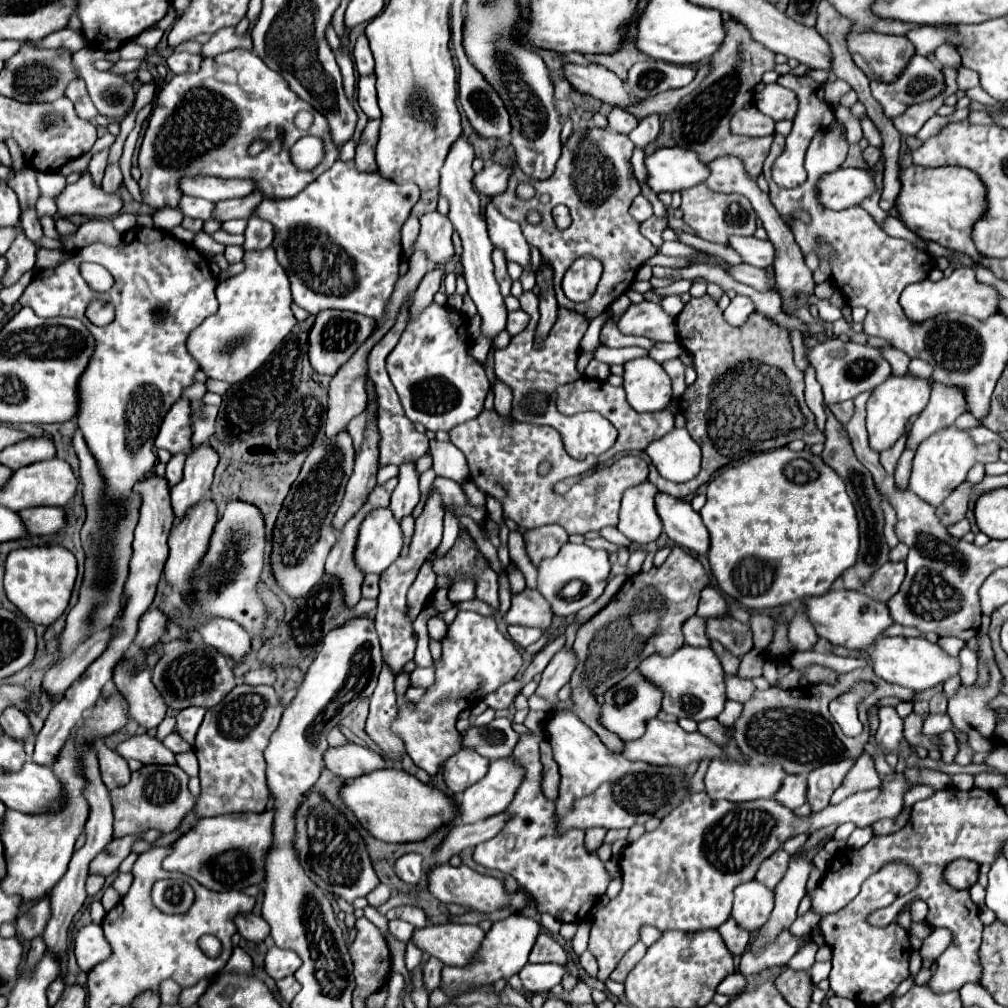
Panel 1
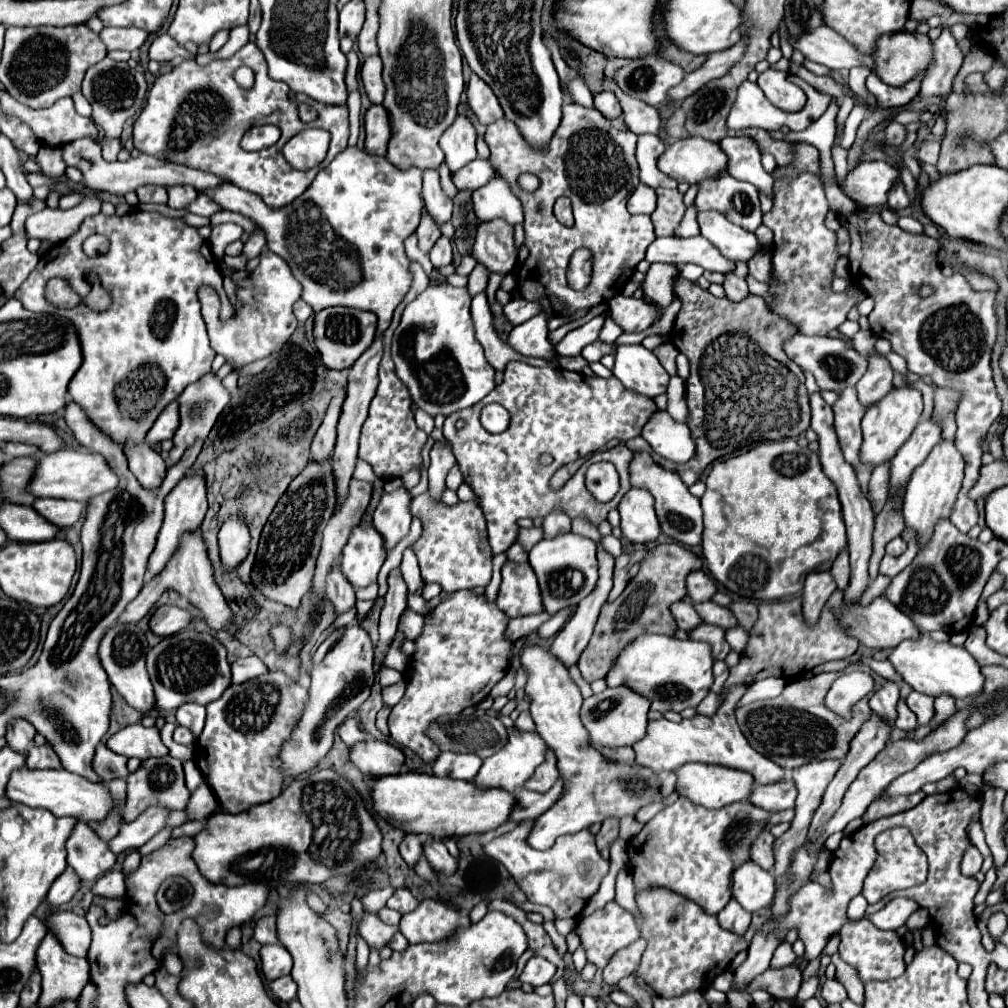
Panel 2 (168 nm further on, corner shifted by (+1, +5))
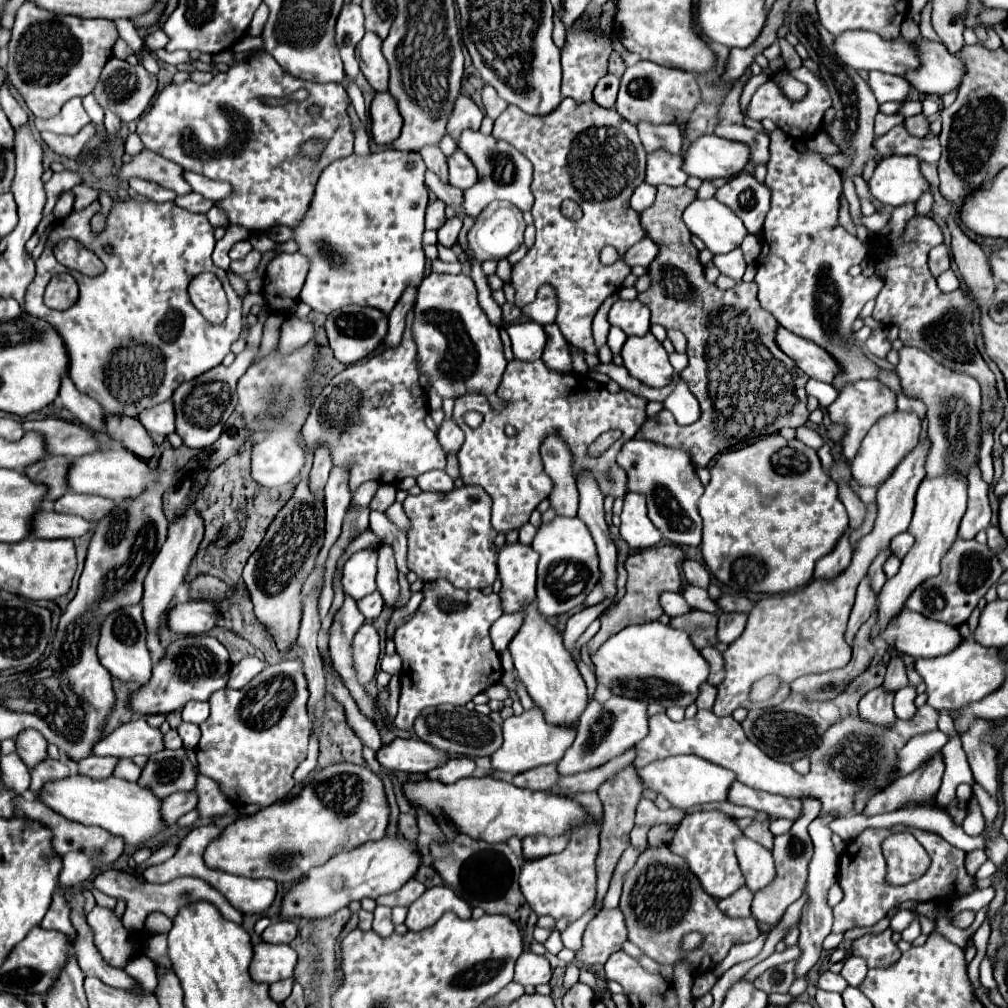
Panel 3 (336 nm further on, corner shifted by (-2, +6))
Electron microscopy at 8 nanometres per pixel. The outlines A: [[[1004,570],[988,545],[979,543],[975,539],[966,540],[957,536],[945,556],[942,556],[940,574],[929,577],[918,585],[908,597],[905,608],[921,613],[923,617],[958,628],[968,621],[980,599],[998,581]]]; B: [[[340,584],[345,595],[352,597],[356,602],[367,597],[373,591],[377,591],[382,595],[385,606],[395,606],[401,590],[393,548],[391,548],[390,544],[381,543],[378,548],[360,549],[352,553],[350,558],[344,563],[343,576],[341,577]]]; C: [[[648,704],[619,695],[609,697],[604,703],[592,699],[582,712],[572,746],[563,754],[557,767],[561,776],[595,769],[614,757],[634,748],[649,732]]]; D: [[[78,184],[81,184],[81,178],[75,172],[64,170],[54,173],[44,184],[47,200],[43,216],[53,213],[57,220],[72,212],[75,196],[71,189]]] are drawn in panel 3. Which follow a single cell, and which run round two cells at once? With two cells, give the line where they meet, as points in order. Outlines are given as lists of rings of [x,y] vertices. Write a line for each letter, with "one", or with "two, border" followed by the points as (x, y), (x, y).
A: one
B: two, border (377, 548), (375, 576), (377, 590)
C: one
D: two, border (70, 191), (66, 190), (57, 199), (51, 212)

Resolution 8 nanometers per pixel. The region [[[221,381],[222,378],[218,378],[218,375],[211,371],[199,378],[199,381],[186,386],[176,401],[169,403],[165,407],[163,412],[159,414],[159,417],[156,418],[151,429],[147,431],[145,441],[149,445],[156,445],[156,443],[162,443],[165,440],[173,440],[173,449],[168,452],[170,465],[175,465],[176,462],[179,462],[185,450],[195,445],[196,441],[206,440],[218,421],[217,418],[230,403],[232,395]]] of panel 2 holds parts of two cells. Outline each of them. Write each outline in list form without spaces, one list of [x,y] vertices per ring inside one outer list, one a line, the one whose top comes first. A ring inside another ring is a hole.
[[[211,371],[199,378],[199,381],[186,386],[185,390],[179,394],[176,402],[179,403],[180,425],[172,438],[174,442],[173,449],[168,452],[170,465],[175,465],[176,462],[179,462],[185,450],[195,445],[196,441],[206,440],[218,421],[217,418],[219,418],[223,409],[226,409],[226,406],[230,403],[232,395],[227,391],[227,388],[225,388],[221,381],[222,378],[218,378],[218,375]]]
[[[173,401],[169,403],[163,412],[156,418],[151,429],[147,431],[145,441],[149,445],[156,445],[156,443],[170,440],[179,428],[179,403]]]

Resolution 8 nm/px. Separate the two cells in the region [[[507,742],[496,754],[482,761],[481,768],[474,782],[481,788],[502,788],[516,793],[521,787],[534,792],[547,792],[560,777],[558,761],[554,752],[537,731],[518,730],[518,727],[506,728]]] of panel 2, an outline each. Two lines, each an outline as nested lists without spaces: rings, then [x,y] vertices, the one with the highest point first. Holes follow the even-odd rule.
[[[515,725],[506,730],[507,742],[504,742],[504,746],[496,754],[492,754],[482,761],[474,782],[481,788],[502,788],[507,792],[516,793],[518,789],[524,787],[525,782],[531,778],[537,766],[546,760],[546,754],[550,752],[550,747],[537,731],[518,730]]]
[[[554,752],[546,754],[546,760],[537,766],[531,778],[527,779],[524,787],[534,792],[547,792],[560,777],[558,761]]]

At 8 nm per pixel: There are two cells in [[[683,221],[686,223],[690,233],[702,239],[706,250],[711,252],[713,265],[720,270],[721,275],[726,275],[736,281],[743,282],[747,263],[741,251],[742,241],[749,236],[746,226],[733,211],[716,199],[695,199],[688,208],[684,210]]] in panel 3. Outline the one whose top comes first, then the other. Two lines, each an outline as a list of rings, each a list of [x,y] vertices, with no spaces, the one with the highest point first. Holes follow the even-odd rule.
[[[696,198],[684,210],[683,221],[691,234],[702,239],[711,255],[726,254],[741,248],[742,241],[749,236],[741,219],[714,198]]]
[[[741,248],[734,249],[726,254],[711,255],[710,259],[713,261],[713,265],[720,270],[721,275],[734,279],[736,284],[743,282],[747,263],[744,260]]]

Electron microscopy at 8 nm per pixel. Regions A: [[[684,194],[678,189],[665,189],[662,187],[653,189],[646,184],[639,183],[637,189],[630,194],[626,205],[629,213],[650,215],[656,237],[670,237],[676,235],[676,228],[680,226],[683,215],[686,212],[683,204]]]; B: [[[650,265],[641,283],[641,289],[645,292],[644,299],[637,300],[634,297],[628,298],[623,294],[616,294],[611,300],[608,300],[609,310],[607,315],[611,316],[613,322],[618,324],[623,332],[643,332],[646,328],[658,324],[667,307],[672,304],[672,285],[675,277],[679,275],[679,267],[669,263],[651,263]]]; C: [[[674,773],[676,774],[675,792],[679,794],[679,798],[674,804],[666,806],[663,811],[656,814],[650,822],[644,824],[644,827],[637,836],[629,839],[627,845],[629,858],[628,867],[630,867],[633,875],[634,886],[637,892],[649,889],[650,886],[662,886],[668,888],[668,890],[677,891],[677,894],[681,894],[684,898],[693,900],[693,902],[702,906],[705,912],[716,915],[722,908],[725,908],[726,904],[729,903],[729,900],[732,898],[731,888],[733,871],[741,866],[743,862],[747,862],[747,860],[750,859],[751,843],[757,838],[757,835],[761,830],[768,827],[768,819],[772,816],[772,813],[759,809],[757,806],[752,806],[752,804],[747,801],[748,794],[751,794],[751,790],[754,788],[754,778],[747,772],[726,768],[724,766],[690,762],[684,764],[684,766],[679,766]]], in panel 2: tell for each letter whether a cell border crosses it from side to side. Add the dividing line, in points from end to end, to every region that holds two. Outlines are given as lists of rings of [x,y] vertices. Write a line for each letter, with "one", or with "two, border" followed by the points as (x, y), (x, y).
A: two, border (656, 189), (655, 206), (650, 215)
B: two, border (645, 298), (657, 307), (653, 324)
C: two, border (679, 797), (684, 796), (693, 803), (710, 808), (722, 807), (739, 800), (746, 801)

